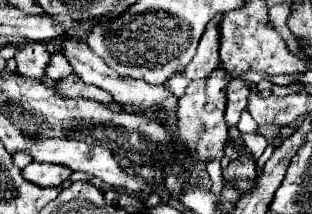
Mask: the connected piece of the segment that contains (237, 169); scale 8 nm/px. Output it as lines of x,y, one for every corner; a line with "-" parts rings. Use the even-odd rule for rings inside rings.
237,158
237,160
231,160
227,170
223,170
223,178
229,182
229,184
235,184
243,178
249,178
249,180
255,180
257,178
257,172
255,172
255,160
253,158

